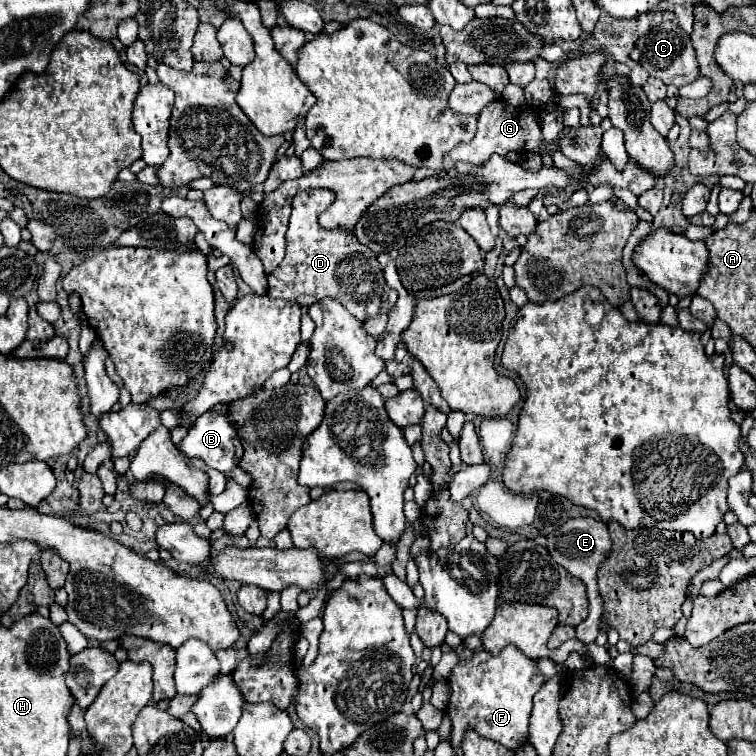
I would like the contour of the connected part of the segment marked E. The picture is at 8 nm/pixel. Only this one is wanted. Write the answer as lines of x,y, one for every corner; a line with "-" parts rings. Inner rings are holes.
579,517
579,519
569,519
565,525
561,525
557,531
547,535
547,551
549,555
565,567
571,575
579,577
587,585
587,599
589,599
589,617
577,626
577,639
583,643
595,643
599,635
599,623
603,615
603,599
597,589
597,569
605,561
605,557
611,551
611,539
607,525
603,521
597,521
593,517

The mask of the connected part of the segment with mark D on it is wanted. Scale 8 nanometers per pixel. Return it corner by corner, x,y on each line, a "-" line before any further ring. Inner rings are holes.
305,189
293,199
293,213
287,231
287,253
285,259
267,275
267,295
295,301
303,307
313,305
325,297
339,299
343,307
365,321
381,311
381,295
385,289
383,269
377,263
377,255
357,243
353,233
333,229
325,231
317,225
317,215
333,203
333,193
323,189

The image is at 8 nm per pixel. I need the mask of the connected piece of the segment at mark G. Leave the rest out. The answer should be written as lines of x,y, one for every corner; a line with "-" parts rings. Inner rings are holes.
493,101
491,105
487,105
481,113
479,113
479,125
477,125
477,133
473,137
471,143
461,143
459,147
455,147
449,157
453,161
467,161
473,165
485,165
489,161
489,157
493,153
507,157
507,153
511,151
533,151
539,155
545,153
555,153
561,147
561,139
563,139
563,131
551,141
551,143
543,143
543,135
541,135
541,125
539,119
533,111
531,105
521,105
521,107
511,107
505,101

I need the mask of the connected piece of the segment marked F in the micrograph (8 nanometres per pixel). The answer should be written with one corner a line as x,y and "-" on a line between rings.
507,645
499,655
477,651
469,661
459,661
447,679
451,687
451,699
447,715
453,721
451,741
455,747
471,725
481,737
517,749
529,743
529,715
533,707
533,695
545,683
545,677
537,669
537,661
525,657
517,647

